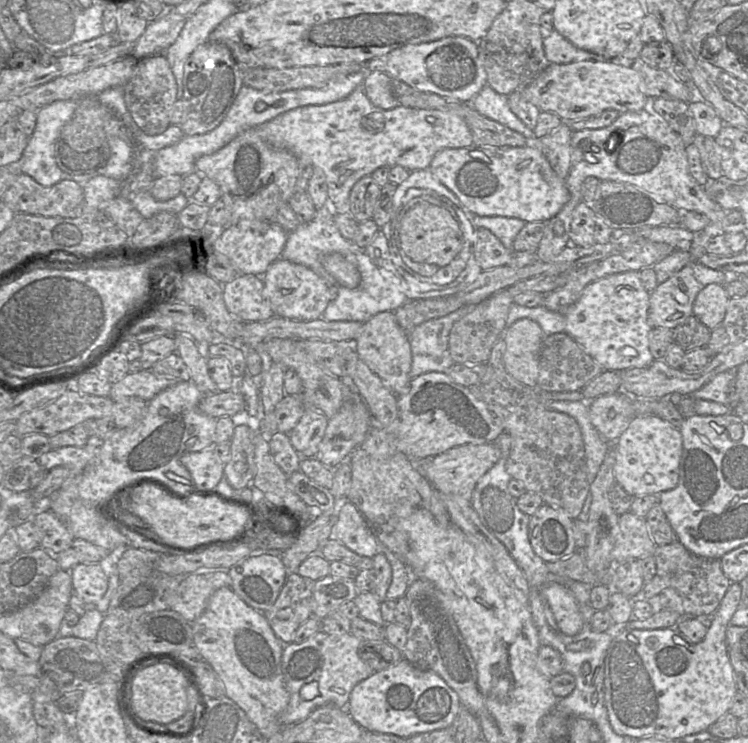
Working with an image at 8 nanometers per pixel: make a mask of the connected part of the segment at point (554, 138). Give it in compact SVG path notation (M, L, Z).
M562 123L541 138L527 139L526 146L540 149L555 173L565 179L570 170L572 133L573 130Z

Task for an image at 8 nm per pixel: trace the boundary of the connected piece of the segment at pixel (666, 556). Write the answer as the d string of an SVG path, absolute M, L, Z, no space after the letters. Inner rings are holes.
M680 542L659 545L653 552L656 562L654 577L644 584L638 598L650 599L665 588L674 588L682 599L682 611L687 616L711 616L718 608L732 583L723 573L720 559L698 556Z

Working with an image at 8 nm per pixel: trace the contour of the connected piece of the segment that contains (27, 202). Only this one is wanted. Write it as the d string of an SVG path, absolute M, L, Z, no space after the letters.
M19 174L13 185L4 193L3 202L15 213L27 213L44 217L76 218L85 212L83 185L63 180L45 187L26 174Z

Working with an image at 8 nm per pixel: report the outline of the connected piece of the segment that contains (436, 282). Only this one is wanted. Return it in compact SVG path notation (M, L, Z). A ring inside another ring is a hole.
M437 197L442 202L442 207L447 209L459 223L463 243L462 248L456 258L448 265L440 267L440 269L432 276L425 277L415 273L411 270L411 274L407 273L402 267L397 267L397 272L400 277L400 290L410 300L428 299L454 295L455 293L465 289L472 284L483 271L478 264L475 256L475 249L477 243L478 227L473 224L473 214L466 208L461 208L455 202L451 203L445 197Z

